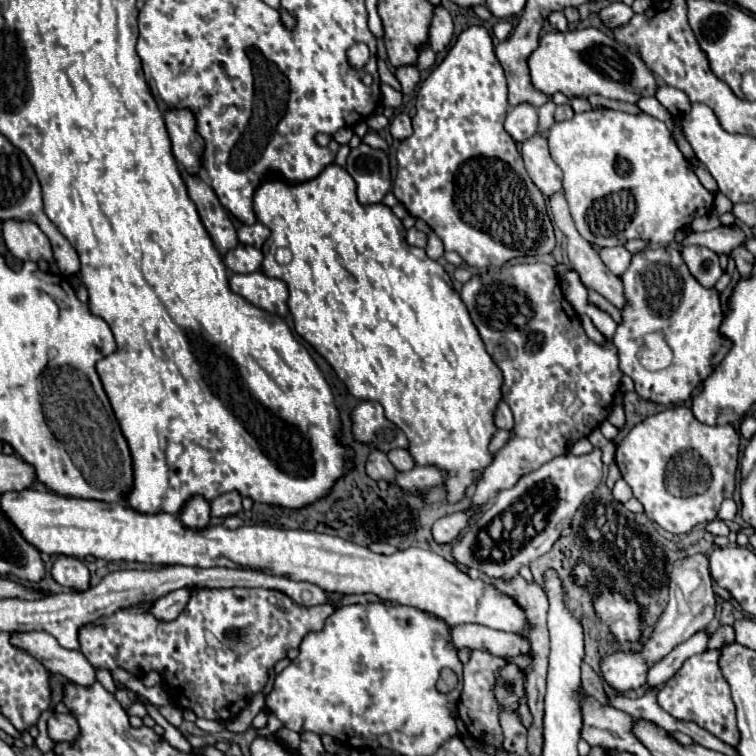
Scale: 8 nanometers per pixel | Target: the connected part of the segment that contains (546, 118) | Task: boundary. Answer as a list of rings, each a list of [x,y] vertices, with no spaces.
[[[548,100],[544,106],[538,108],[538,118],[540,118],[540,130],[542,132],[546,132],[554,124],[554,108],[556,108],[556,104],[552,100]]]

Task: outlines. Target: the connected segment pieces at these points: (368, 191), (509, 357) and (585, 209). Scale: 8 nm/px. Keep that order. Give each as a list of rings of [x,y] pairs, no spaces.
[[[360,144],[352,148],[346,160],[348,174],[358,184],[358,200],[362,204],[378,204],[392,186],[390,160],[384,150]]]
[[[534,262],[534,264],[504,266],[494,270],[492,274],[482,272],[472,276],[472,280],[468,280],[462,286],[460,296],[492,360],[494,360],[494,340],[496,346],[502,344],[502,348],[496,348],[496,366],[502,370],[504,376],[502,400],[510,406],[514,414],[514,428],[512,428],[512,438],[506,442],[504,448],[500,448],[494,454],[490,466],[484,468],[482,478],[476,482],[476,492],[472,496],[470,508],[442,516],[440,520],[434,522],[432,536],[436,544],[456,542],[462,536],[462,532],[468,528],[468,522],[480,514],[482,506],[486,506],[488,500],[496,498],[498,492],[516,486],[522,476],[534,472],[536,468],[550,462],[552,458],[566,454],[574,442],[588,436],[600,422],[604,422],[610,414],[610,406],[614,404],[614,396],[618,394],[620,378],[622,378],[622,372],[618,368],[616,348],[612,344],[598,346],[586,336],[578,314],[562,296],[552,266]]]
[[[588,110],[574,114],[574,118],[556,122],[548,130],[548,144],[554,162],[564,172],[564,194],[576,228],[598,248],[622,246],[632,238],[644,238],[656,246],[666,246],[674,242],[676,230],[712,210],[714,192],[700,184],[692,164],[678,150],[666,124],[650,114],[632,116],[618,110]]]

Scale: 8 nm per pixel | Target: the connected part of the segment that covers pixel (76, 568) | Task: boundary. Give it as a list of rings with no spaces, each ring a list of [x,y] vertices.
[[[60,556],[54,562],[52,568],[52,576],[58,584],[74,588],[76,592],[84,592],[90,588],[90,572],[88,568],[76,560],[76,558],[68,558],[68,556]]]

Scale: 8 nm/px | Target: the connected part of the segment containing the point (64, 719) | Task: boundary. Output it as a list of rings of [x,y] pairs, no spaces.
[[[52,714],[48,718],[48,736],[52,742],[74,740],[78,736],[76,718],[70,714]]]

